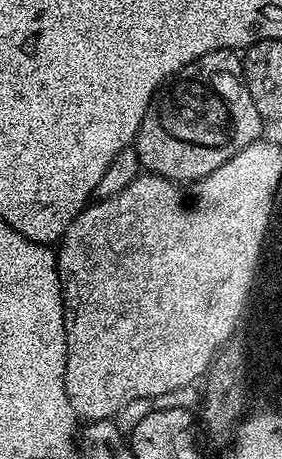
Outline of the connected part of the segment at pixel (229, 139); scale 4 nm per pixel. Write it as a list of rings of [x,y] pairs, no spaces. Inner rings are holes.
[[[214,50],[197,60],[193,60],[185,68],[178,70],[172,78],[167,79],[159,87],[159,91],[151,98],[149,108],[141,120],[139,132],[133,146],[139,152],[139,165],[144,171],[157,173],[163,178],[169,179],[170,182],[190,184],[199,181],[200,178],[209,176],[209,172],[221,168],[221,164],[225,164],[233,156],[237,156],[237,152],[241,152],[241,148],[260,141],[262,134],[259,133],[262,132],[263,126],[265,126],[265,120],[257,112],[257,104],[253,104],[253,96],[249,96],[249,88],[245,88],[245,84],[243,83],[243,63],[240,55],[233,50]]]

